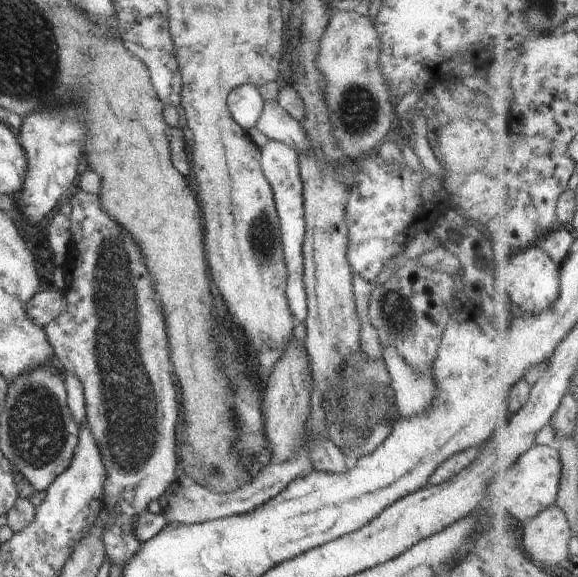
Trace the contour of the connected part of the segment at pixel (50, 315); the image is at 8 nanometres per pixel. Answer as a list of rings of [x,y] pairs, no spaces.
[[[60,289],[38,292],[28,302],[26,308],[26,316],[38,324],[38,326],[46,327],[46,324],[56,320],[62,312],[68,310],[68,302],[64,292]]]

